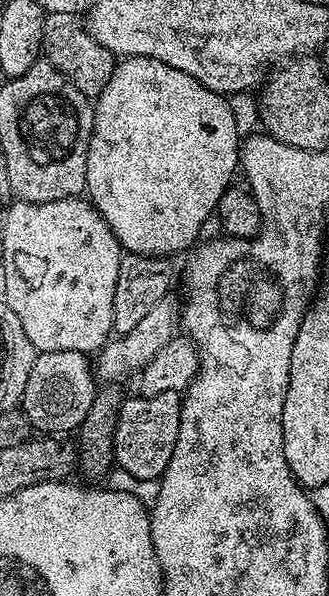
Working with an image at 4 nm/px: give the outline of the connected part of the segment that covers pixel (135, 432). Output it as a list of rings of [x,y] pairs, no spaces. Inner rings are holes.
[[[177,392],[132,395],[124,399],[115,431],[115,464],[121,470],[133,474],[133,478],[158,480],[173,458],[173,446],[177,446],[177,430],[181,426],[181,396]]]

